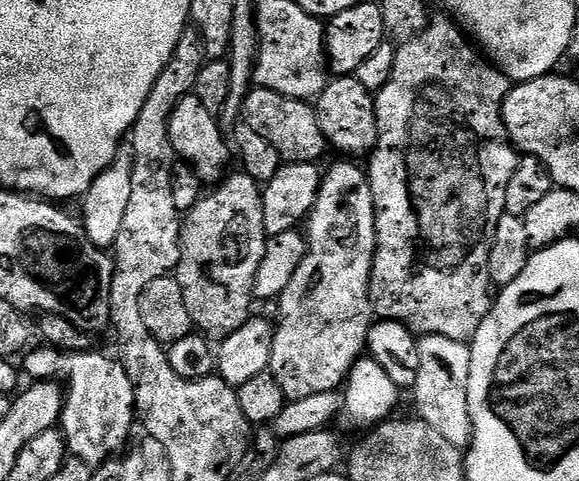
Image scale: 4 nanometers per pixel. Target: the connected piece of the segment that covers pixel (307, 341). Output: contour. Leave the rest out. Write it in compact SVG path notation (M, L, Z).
M339 159L336 165L331 165L323 173L323 182L319 185L319 194L315 200L311 214L307 216L305 222L305 236L307 239L307 254L305 259L301 259L301 267L293 271L293 279L289 279L289 287L277 298L280 317L277 317L275 327L275 338L273 339L273 355L271 356L271 368L269 372L281 383L281 391L285 391L288 401L297 399L309 399L311 395L321 395L322 393L336 392L346 382L351 374L351 368L355 366L364 356L367 348L367 336L373 324L373 310L371 308L371 268L375 258L375 244L377 235L375 234L375 208L373 207L373 191L369 187L367 170L362 164L351 159Z

